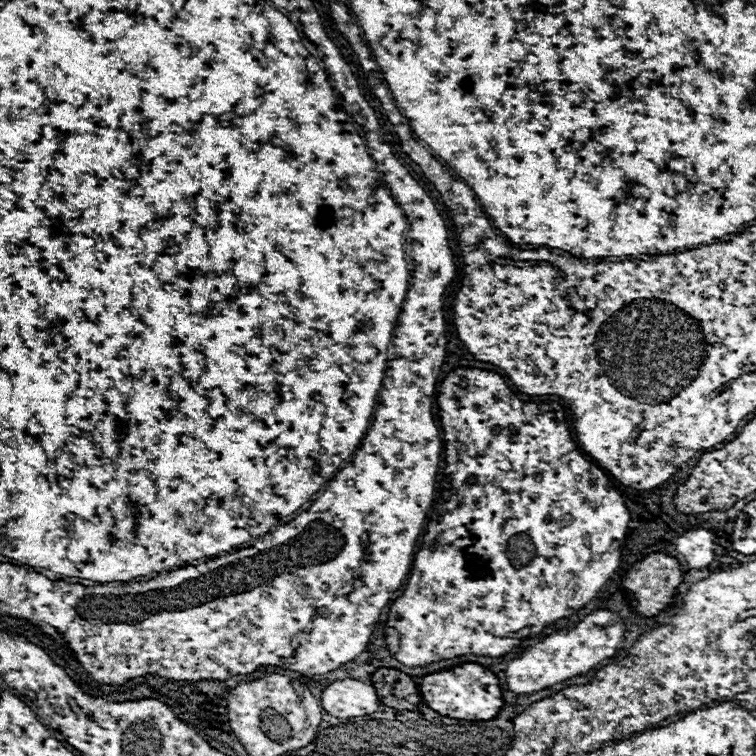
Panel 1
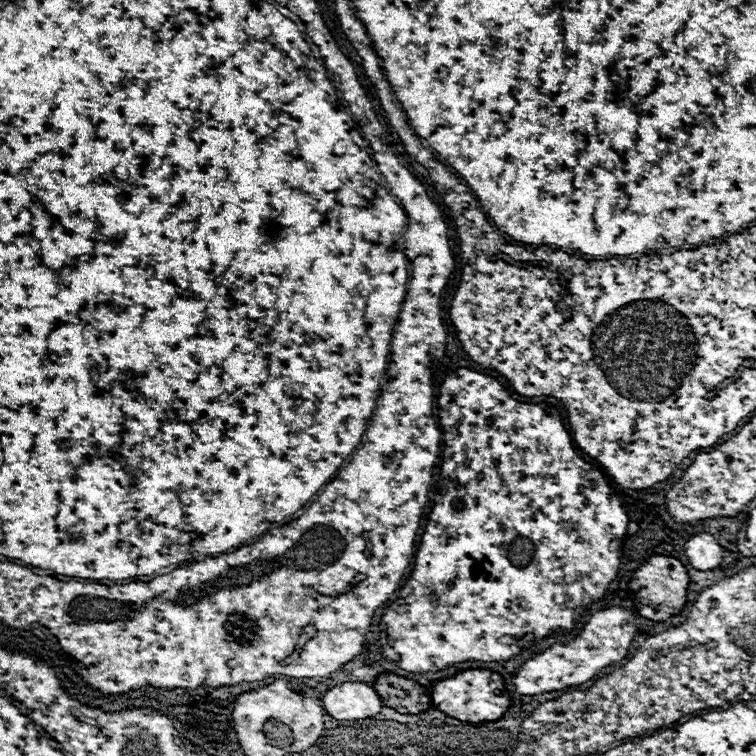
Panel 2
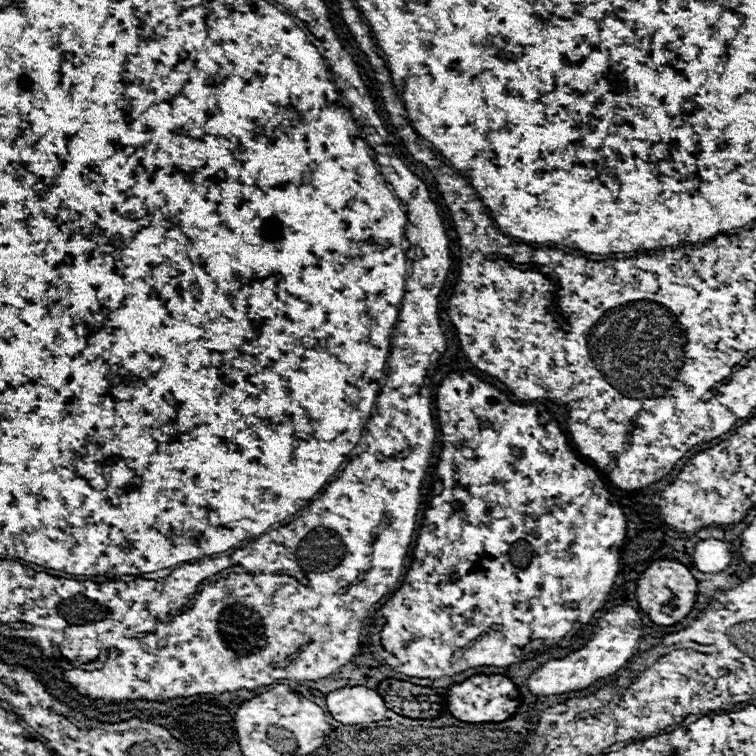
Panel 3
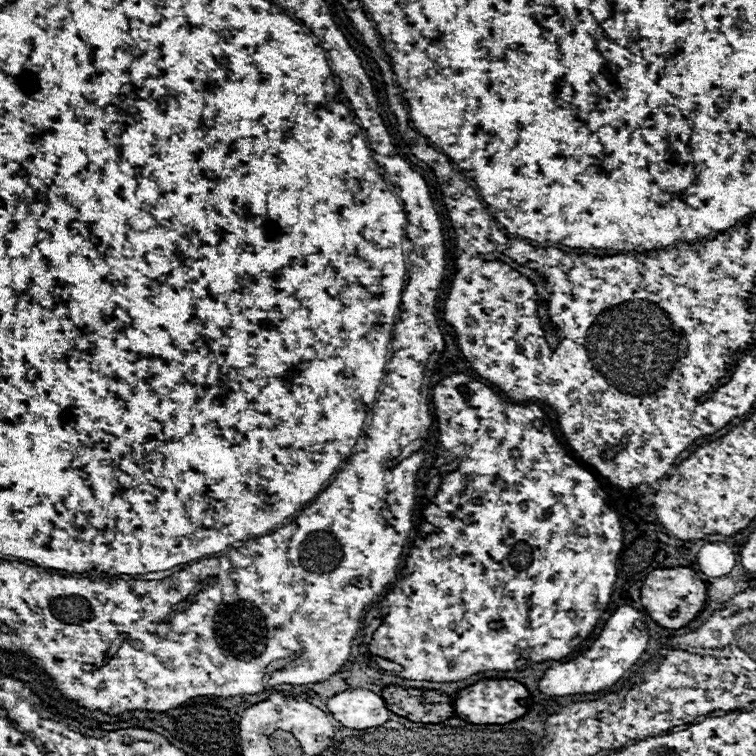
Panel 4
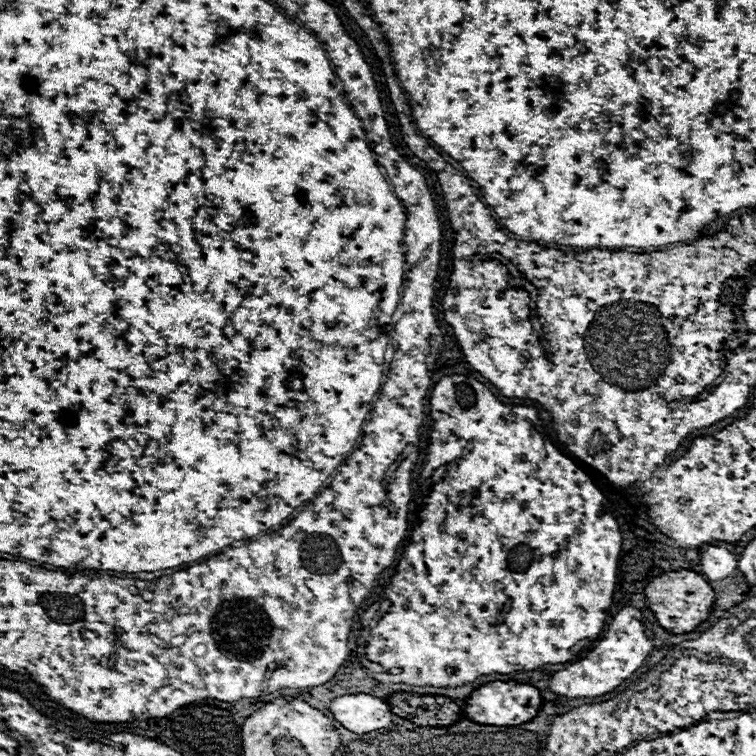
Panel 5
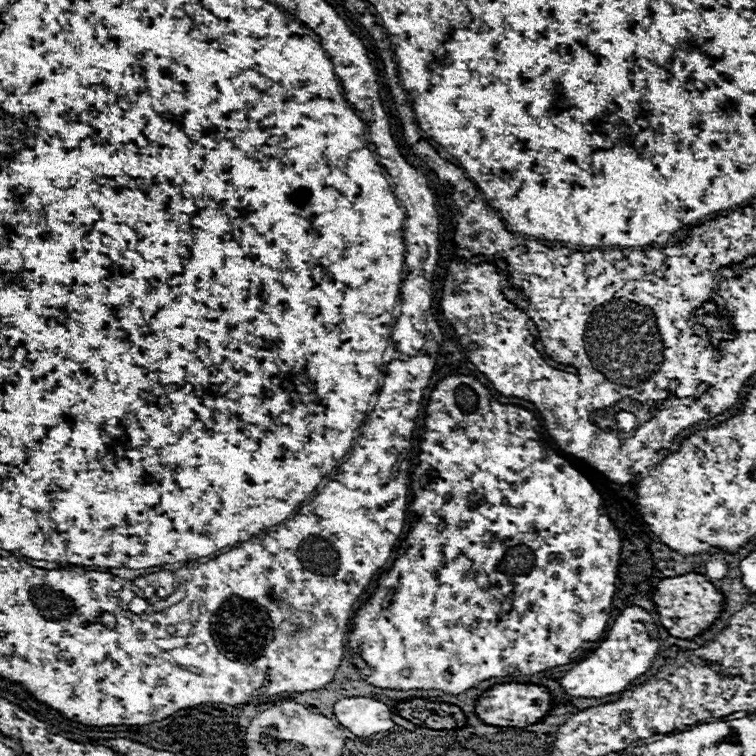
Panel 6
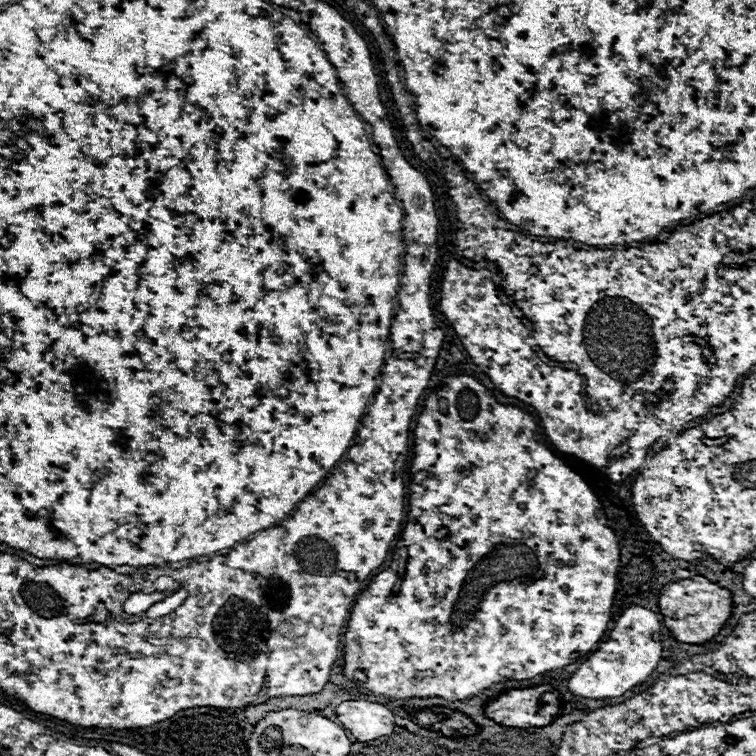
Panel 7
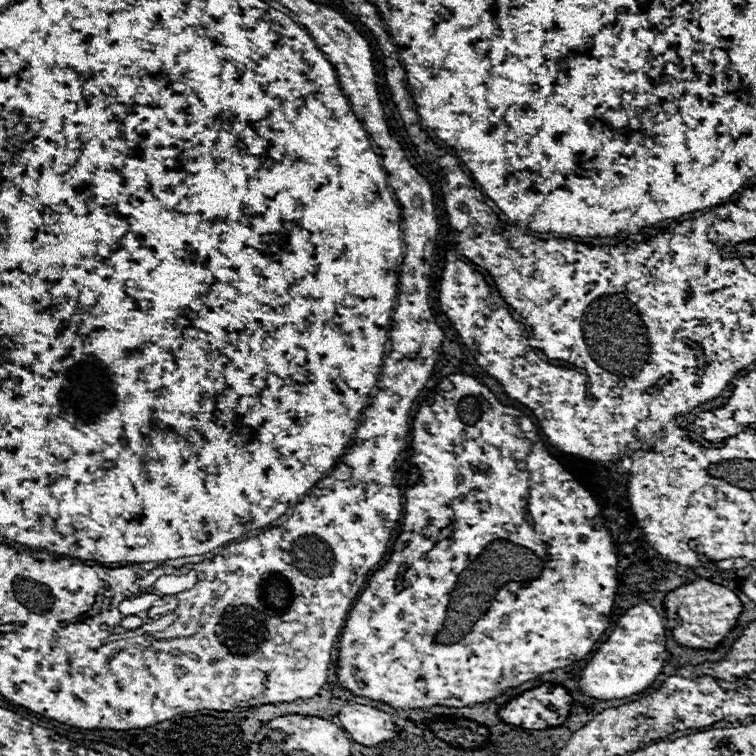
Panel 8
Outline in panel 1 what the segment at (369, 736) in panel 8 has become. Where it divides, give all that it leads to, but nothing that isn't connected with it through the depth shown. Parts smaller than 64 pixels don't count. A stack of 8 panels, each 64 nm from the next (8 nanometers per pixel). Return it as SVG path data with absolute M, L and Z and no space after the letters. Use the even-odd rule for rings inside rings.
M344 678L322 690L322 708L336 718L356 718L376 712L378 696L366 682Z

